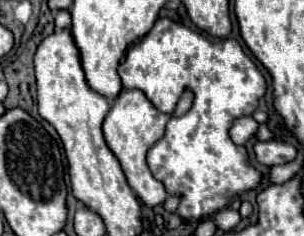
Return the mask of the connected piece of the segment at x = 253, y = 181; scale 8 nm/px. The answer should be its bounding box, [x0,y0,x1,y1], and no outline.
[118,19,266,219]

